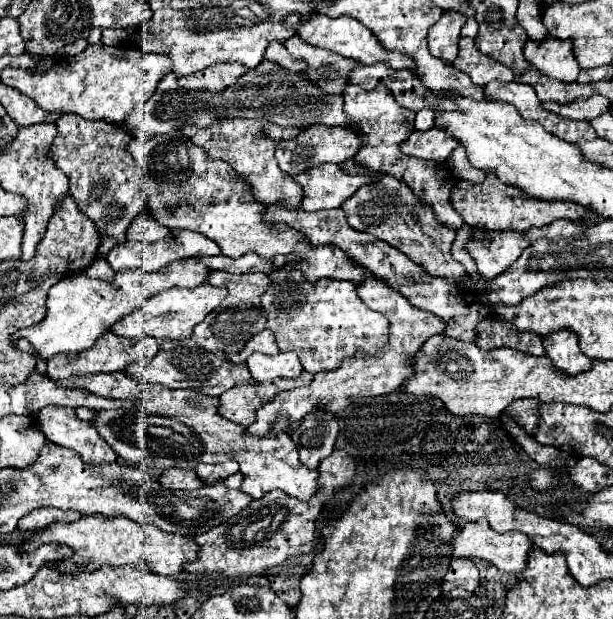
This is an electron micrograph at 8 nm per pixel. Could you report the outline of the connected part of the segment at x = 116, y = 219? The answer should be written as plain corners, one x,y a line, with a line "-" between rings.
64,114
56,122
58,134
54,136
50,156
56,166
70,180
70,194
84,210
84,214
96,224
98,232
108,234
116,244
126,242
126,228
144,210
146,196
138,190
134,168
136,162
128,152
130,134
120,124
104,120
84,120
78,114

